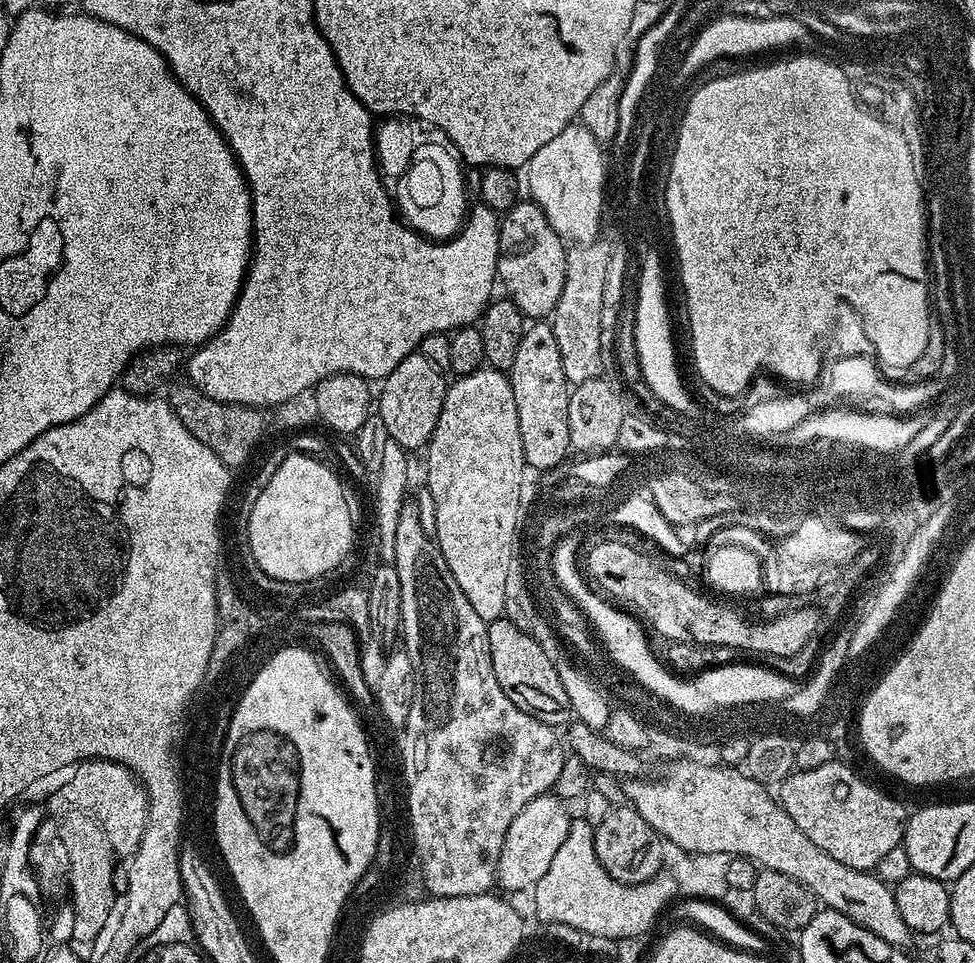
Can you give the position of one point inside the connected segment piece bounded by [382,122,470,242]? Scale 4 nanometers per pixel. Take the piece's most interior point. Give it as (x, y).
(439, 223)

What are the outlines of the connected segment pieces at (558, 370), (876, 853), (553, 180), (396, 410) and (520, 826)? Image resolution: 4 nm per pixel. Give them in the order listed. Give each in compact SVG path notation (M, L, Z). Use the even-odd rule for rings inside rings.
M532 322L518 342L518 355L510 370L514 406L518 406L518 430L524 437L528 459L533 464L556 463L564 450L567 428L564 426L564 399L570 391L566 374L562 374L562 354L558 354L558 342L554 342L551 323Z
M838 763L792 770L778 785L780 805L818 850L826 850L842 866L874 870L890 850L901 847L906 811L894 797L879 792L858 773Z
M568 124L558 138L550 138L550 142L546 142L546 146L542 146L542 150L538 150L538 154L534 154L526 165L527 195L542 210L542 214L546 214L550 226L554 226L559 236L587 240L595 232L596 219L588 213L599 212L601 164L593 137L590 130L583 132ZM580 214L585 217L580 218Z
M419 350L411 352L378 388L378 416L384 422L387 439L398 442L406 450L423 449L438 426L438 414L442 414L442 402L448 393L445 373L439 372ZM381 387L381 388L380 388Z
M545 794L529 802L522 814L518 814L514 822L510 822L510 830L506 830L506 842L502 846L496 871L499 887L504 887L508 892L525 891L524 893L536 887L542 874L546 874L558 846L562 846L572 825L573 817L568 816L564 808L567 808L565 801L559 796Z

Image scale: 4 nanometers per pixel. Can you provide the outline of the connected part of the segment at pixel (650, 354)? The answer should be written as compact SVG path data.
M648 263L639 269L640 285L636 288L637 304L634 309L636 318L636 345L638 346L638 370L648 374L652 388L667 400L666 406L674 410L684 409L684 404L691 396L685 384L685 377L676 365L676 344L672 341L672 316L668 313L666 295L666 276L658 269L657 263Z

